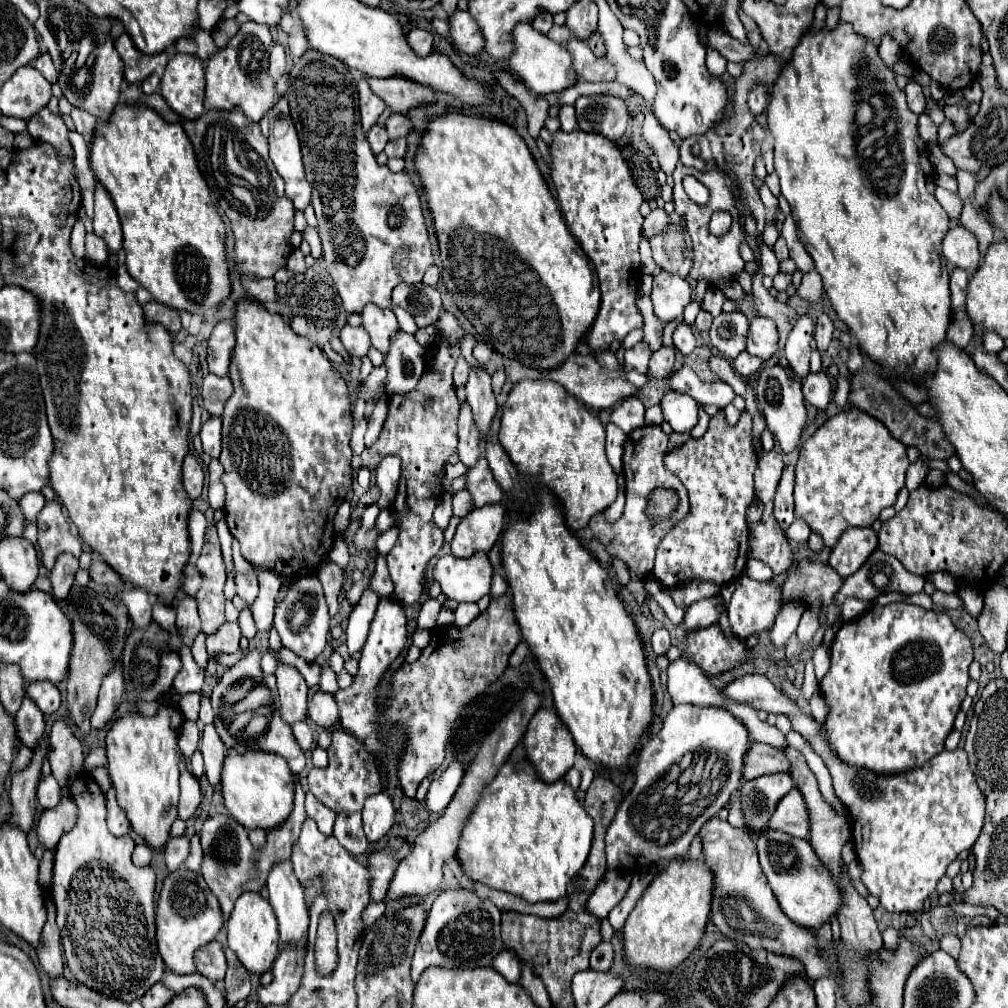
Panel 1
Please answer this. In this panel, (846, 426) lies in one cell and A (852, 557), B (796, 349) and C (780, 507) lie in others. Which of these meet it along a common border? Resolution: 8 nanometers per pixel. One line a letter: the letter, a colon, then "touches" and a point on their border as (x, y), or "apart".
A: touches (846, 530)
B: apart
C: touches (792, 492)

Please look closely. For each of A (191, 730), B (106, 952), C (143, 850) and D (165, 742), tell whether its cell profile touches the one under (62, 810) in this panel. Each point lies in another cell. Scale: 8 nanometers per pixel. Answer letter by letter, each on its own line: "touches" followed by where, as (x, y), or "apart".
A: apart
B: touches (76, 819)
C: apart
D: apart

